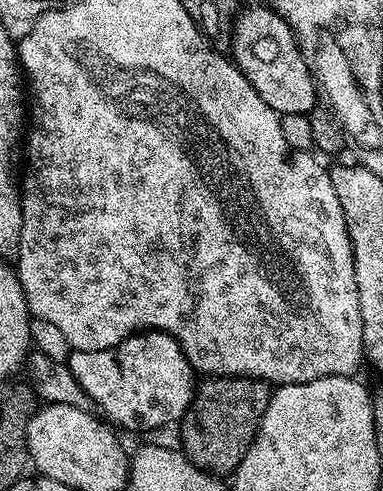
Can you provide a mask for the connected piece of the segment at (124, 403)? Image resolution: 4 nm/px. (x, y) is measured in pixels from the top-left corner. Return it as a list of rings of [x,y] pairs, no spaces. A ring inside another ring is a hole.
[[[146,330],[130,334],[117,346],[106,350],[70,349],[68,366],[79,387],[83,388],[83,392],[93,401],[94,407],[114,427],[122,426],[125,430],[157,430],[160,426],[171,425],[172,422],[173,425],[180,423],[181,417],[185,415],[193,399],[195,389],[193,366],[187,360],[183,348],[173,339],[173,335],[164,334],[162,330]]]

